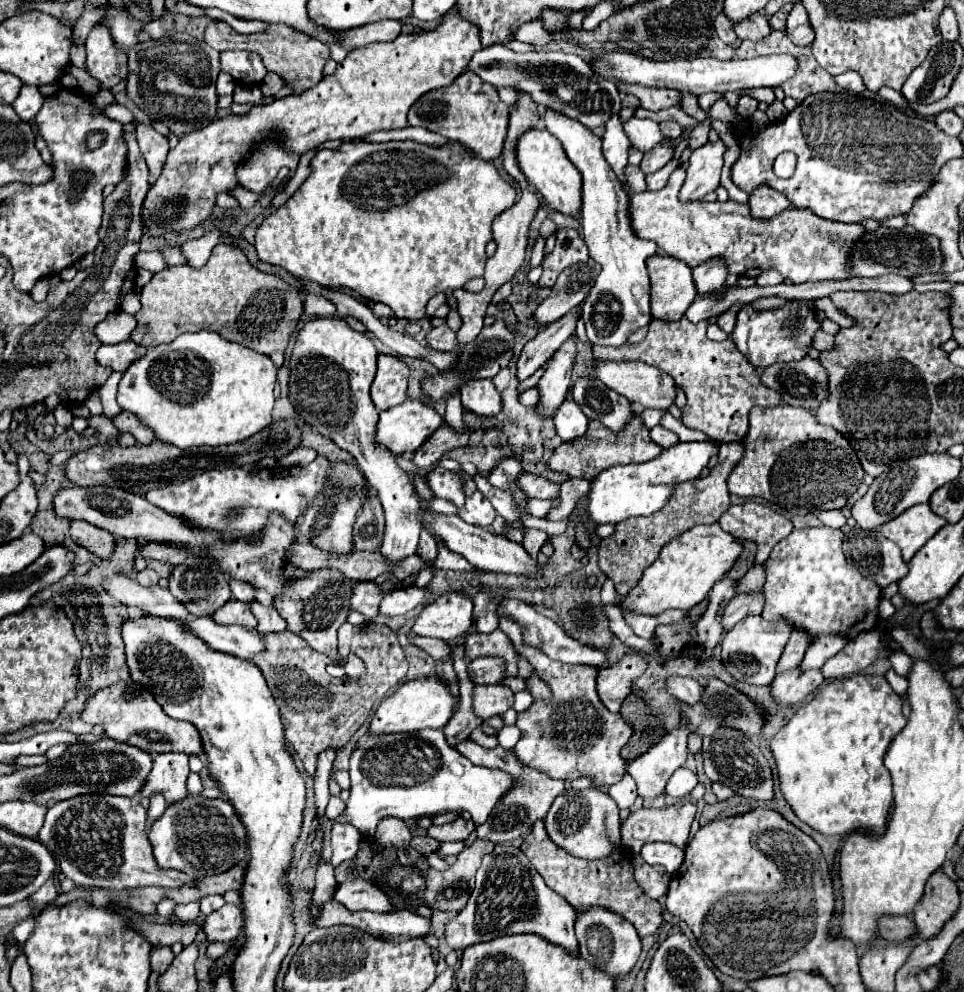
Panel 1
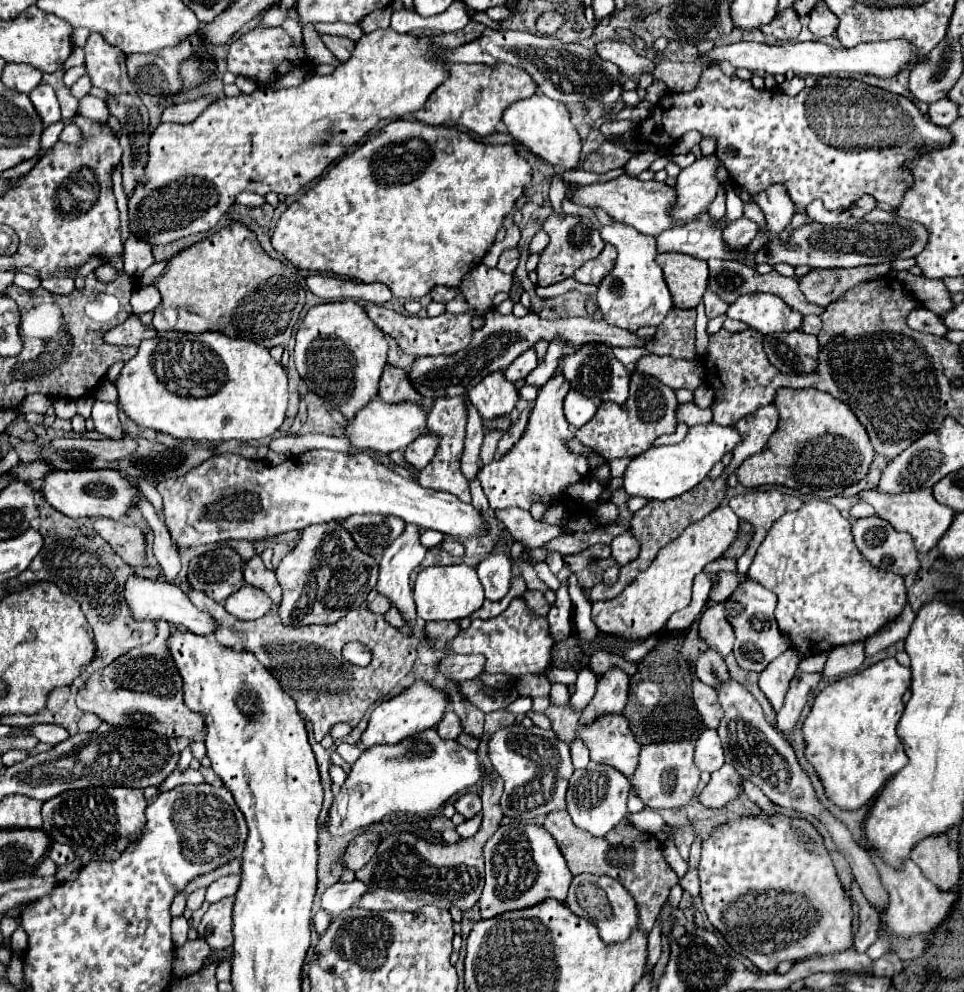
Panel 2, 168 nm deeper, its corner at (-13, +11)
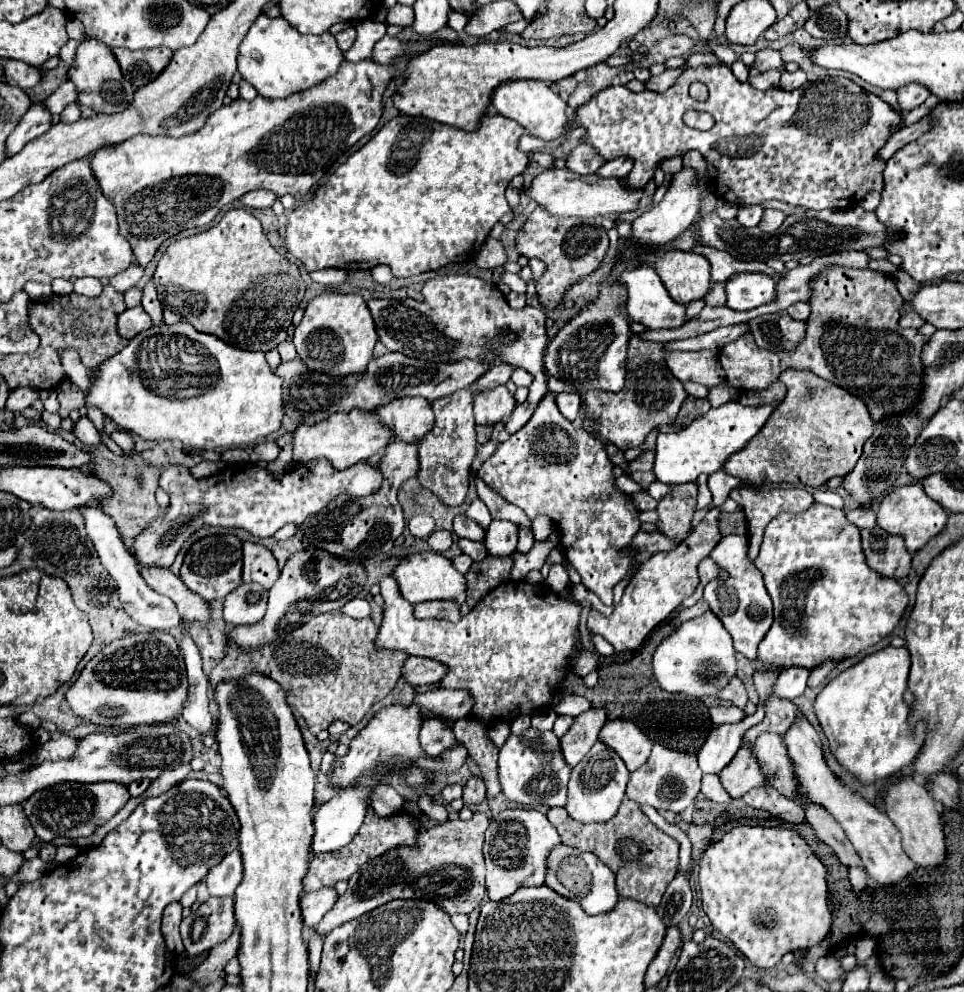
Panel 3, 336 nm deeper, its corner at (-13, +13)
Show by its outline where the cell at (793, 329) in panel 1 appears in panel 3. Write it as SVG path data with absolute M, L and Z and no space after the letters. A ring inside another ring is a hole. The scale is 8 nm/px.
M741 273L727 281L727 307L733 311L749 311L767 305L777 297L777 281L761 273Z

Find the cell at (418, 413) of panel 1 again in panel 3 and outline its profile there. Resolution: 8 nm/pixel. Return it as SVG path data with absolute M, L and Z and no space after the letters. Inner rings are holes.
M353 409L349 417L345 417L345 413L337 413L337 417L329 417L329 421L321 421L315 425L299 425L295 429L293 459L295 463L309 463L317 457L327 457L333 463L333 467L347 469L383 451L385 445L389 445L389 441L393 441L393 433L389 433L389 429L381 425L381 417L377 417L375 411L357 413L357 409Z

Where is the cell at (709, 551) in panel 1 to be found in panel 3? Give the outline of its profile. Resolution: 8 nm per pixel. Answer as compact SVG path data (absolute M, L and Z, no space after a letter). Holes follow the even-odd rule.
M731 498L719 507L711 509L703 521L689 533L689 537L677 545L673 551L665 551L665 553L655 553L651 559L647 559L641 569L637 571L637 575L631 579L631 583L627 585L623 599L615 605L613 613L609 617L601 615L597 609L589 611L589 631L603 635L615 651L635 651L643 645L643 641L647 639L647 635L663 621L671 619L673 611L677 611L677 607L681 605L681 601L685 597L689 597L697 583L699 583L699 575L697 575L697 565L711 553L711 549L721 541L721 533L719 533L719 517L721 513L733 513L740 507Z

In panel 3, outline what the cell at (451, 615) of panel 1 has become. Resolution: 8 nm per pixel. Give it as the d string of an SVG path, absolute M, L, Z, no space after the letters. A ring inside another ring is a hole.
M427 551L427 553L417 553L417 555L411 555L407 559L403 559L395 569L393 569L393 575L399 583L399 589L401 589L401 595L411 603L411 605L417 605L417 603L425 603L425 601L453 601L457 603L459 607L465 605L467 601L467 579L463 573L459 573L453 563L439 555L439 553L433 553L433 551Z

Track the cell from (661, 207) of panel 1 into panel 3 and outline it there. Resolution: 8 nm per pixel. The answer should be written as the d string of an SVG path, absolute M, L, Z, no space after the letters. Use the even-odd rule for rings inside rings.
M549 169L537 175L531 187L525 191L533 201L545 207L557 217L597 217L597 215L621 215L635 211L643 197L643 189L625 189L623 181L603 179L597 175L579 175L569 169Z

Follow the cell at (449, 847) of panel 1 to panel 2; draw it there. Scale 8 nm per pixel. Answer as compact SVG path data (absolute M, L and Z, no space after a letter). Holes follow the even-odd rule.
M429 729L421 735L403 739L397 745L371 747L349 767L349 775L335 795L329 815L327 831L331 837L343 837L351 831L381 821L391 811L427 813L449 801L449 797L463 793L483 779L483 767L475 751L461 747L449 739L437 739L437 731Z

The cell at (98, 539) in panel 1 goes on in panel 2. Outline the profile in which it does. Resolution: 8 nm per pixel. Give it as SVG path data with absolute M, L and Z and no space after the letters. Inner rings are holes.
M93 519L93 529L113 547L113 551L135 569L139 577L159 579L161 571L147 561L147 541L139 527L121 525L113 519Z

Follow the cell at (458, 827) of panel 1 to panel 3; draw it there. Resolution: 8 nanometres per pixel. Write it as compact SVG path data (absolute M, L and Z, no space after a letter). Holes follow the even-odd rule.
M471 777L463 789L463 801L465 803L473 803L479 805L481 801L485 801L485 785L479 777Z

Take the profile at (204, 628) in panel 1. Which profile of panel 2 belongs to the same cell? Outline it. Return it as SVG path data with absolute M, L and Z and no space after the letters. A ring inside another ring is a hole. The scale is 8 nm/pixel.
M131 575L123 585L123 595L125 595L125 605L135 621L149 621L149 623L167 621L171 625L183 625L197 635L211 635L215 631L215 621L211 619L211 615L199 611L177 585L171 585L167 581L151 581Z

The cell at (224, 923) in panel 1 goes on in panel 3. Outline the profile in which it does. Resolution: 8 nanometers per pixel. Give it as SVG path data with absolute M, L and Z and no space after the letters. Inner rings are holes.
M209 897L201 907L183 919L181 923L181 939L185 945L185 951L189 955L201 955L215 945L223 943L231 937L235 929L235 917L233 917L233 897Z

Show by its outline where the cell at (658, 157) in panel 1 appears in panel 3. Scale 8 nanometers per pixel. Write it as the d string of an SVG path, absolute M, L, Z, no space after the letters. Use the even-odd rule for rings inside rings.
M619 157L613 161L607 161L597 175L601 177L617 177L617 179L625 179L629 175L629 169L633 169L633 161L629 161L629 157Z

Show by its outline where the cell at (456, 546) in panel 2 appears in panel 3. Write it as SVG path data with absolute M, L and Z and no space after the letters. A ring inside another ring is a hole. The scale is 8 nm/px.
M459 539L459 549L469 555L473 561L481 561L487 557L485 545L481 541L471 541L471 539Z

